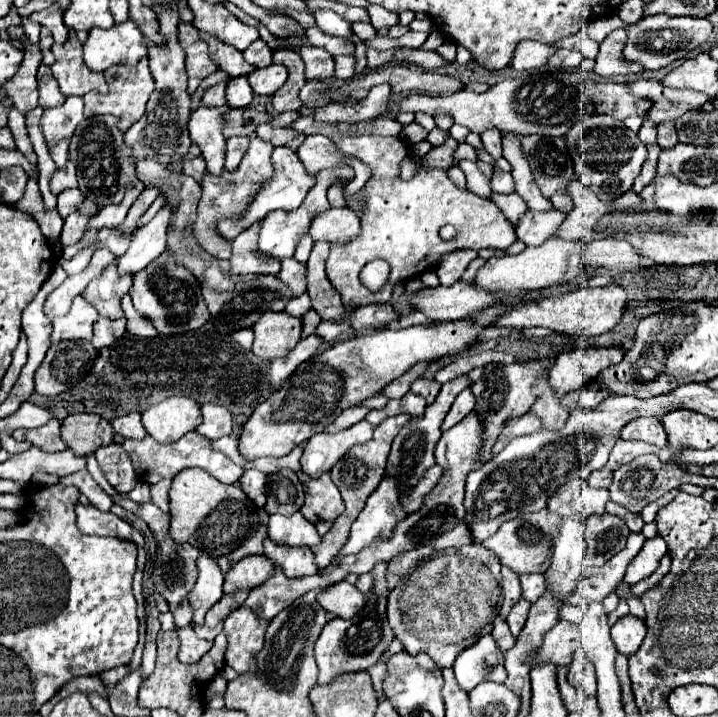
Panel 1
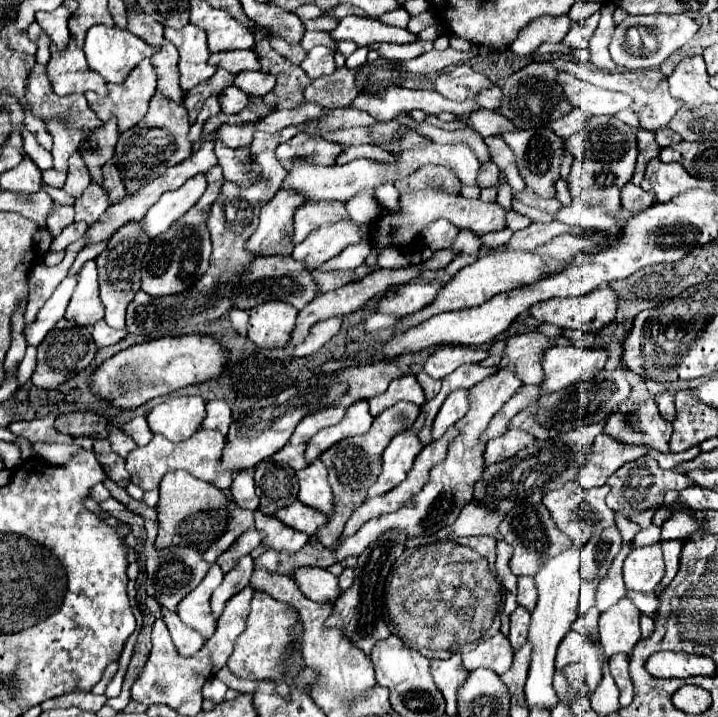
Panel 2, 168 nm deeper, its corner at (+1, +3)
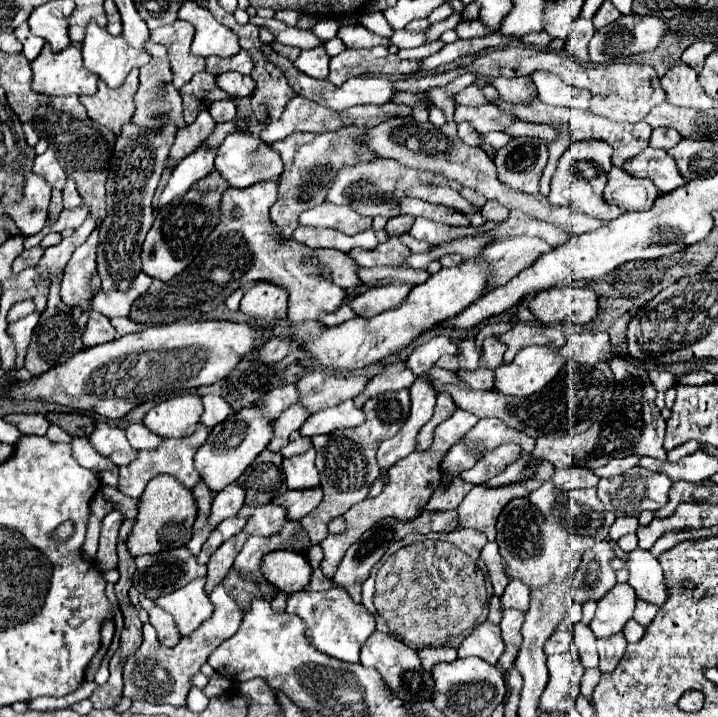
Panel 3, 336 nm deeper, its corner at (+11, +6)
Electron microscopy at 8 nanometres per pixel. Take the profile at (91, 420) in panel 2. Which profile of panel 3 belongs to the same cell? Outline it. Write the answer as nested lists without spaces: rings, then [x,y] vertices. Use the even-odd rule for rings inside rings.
[[[68,412],[68,414],[48,414],[50,424],[60,426],[70,436],[90,436],[94,432],[94,422],[90,416]]]

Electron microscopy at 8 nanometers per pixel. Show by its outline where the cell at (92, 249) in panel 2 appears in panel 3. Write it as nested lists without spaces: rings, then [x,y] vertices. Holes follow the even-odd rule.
[[[60,276],[54,278],[52,286],[50,286],[50,294],[48,294],[48,308],[46,312],[40,316],[40,322],[32,334],[30,346],[28,346],[28,354],[26,354],[26,362],[24,368],[32,374],[32,376],[40,376],[44,372],[48,372],[48,368],[54,368],[56,364],[68,360],[68,356],[76,354],[78,350],[82,350],[82,340],[80,340],[80,332],[76,328],[74,318],[70,316],[70,308],[60,300]]]

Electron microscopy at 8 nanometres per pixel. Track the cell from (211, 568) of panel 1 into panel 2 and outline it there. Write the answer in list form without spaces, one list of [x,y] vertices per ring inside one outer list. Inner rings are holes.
[[[216,563],[210,565],[210,571],[202,579],[202,583],[194,591],[190,591],[178,605],[180,619],[188,627],[196,629],[204,639],[210,639],[210,635],[214,635],[216,631],[216,621],[210,615],[210,595],[222,583],[222,579],[224,579],[222,569]]]

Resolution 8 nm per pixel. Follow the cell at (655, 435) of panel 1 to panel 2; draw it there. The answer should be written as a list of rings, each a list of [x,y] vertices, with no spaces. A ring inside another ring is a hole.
[[[644,383],[636,385],[632,389],[636,393],[636,399],[640,399],[640,405],[634,411],[618,411],[608,417],[606,421],[606,435],[612,435],[614,439],[622,443],[632,443],[632,445],[648,445],[652,449],[658,449],[662,453],[668,453],[668,441],[672,435],[672,425],[666,421],[654,397],[646,389]]]

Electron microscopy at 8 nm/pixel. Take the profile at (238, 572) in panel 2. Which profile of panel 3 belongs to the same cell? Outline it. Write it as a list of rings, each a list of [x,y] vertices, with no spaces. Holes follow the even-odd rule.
[[[240,532],[232,538],[228,538],[214,554],[212,558],[208,560],[208,576],[206,576],[206,594],[212,592],[212,588],[216,584],[220,584],[220,580],[226,576],[226,572],[232,568],[234,564],[234,558],[238,556],[238,552],[242,550],[244,542],[246,542],[248,534],[246,532]]]

